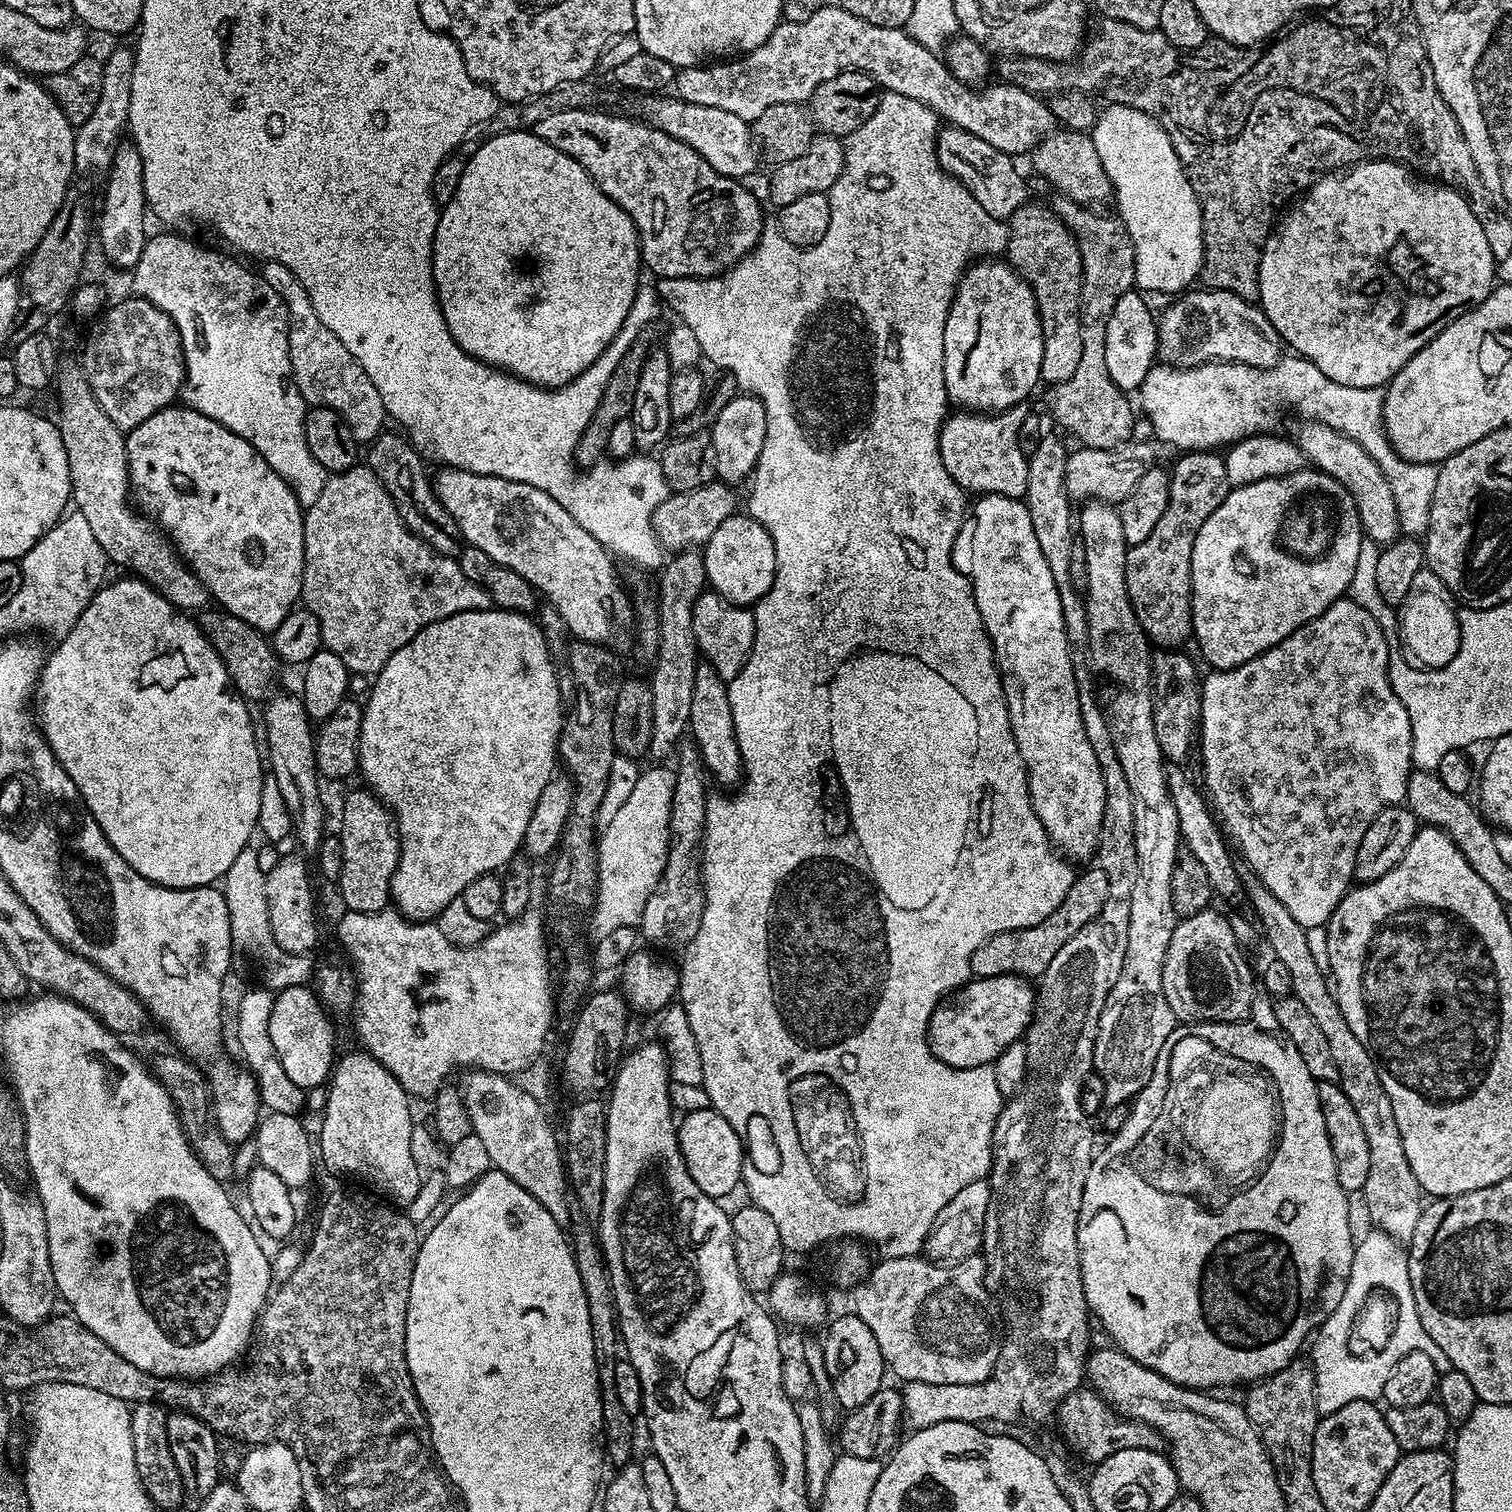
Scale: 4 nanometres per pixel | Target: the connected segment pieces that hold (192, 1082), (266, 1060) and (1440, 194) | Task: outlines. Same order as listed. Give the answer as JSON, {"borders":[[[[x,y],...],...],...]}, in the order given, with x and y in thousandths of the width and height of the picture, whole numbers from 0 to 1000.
{"borders":[[[[121,698],[103,698],[99,701],[99,708],[103,714],[111,722],[114,731],[116,733],[116,739],[119,741],[119,746],[122,749],[123,755],[127,759],[128,763],[142,780],[151,782],[153,774],[156,772],[156,767],[153,765],[154,757],[143,745],[140,735],[140,726],[134,709],[128,702]]],[[[177,653],[167,653],[159,661],[156,667],[156,688],[159,690],[159,696],[161,698],[161,703],[169,712],[169,718],[172,720],[172,729],[177,735],[186,735],[192,738],[200,736],[202,720],[194,718],[189,713],[189,708],[181,697],[181,689],[179,689],[179,668],[181,661]]],[[[903,106],[902,108],[891,112],[888,115],[876,116],[862,128],[861,131],[858,132],[851,140],[852,144],[849,146],[847,145],[845,150],[839,153],[836,165],[833,167],[832,203],[837,208],[843,218],[845,218],[847,226],[851,229],[853,228],[854,229],[853,231],[856,235],[872,242],[872,245],[874,245],[877,250],[888,255],[915,257],[918,252],[923,249],[925,245],[927,245],[927,242],[933,239],[936,233],[940,231],[949,222],[954,221],[954,218],[956,218],[959,213],[962,213],[973,204],[978,202],[986,194],[990,185],[990,173],[987,171],[985,162],[983,161],[983,155],[980,155],[980,147],[978,147],[975,139],[972,139],[971,133],[963,125],[944,118],[940,118],[936,113],[932,112],[928,108],[924,108],[922,106]]]]}

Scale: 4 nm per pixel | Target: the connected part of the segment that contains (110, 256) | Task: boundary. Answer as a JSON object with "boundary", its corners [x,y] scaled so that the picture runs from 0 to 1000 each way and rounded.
{"boundary":[[[81,94],[77,97],[75,107],[71,112],[71,120],[69,122],[69,136],[65,140],[65,156],[66,153],[66,164],[69,169],[77,177],[87,179],[89,177],[91,171],[94,171],[94,165],[97,158],[95,153],[95,121],[94,120],[94,104],[90,96]]]}

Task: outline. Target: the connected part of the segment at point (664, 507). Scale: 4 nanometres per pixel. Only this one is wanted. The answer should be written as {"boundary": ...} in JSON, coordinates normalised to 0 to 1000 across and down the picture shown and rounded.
{"boundary":[[[478,319],[465,320],[456,325],[444,325],[438,331],[431,341],[431,350],[437,362],[442,366],[462,363],[468,360],[470,353],[487,338],[487,328],[483,322]]]}

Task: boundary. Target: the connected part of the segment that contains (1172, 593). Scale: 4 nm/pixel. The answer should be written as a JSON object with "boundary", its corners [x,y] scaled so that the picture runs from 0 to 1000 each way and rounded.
{"boundary":[[[788,298],[774,310],[774,329],[771,340],[766,343],[761,356],[747,362],[745,390],[750,406],[760,424],[767,430],[780,430],[788,421],[788,364],[795,345],[808,335],[813,321],[809,301],[802,298]]]}

